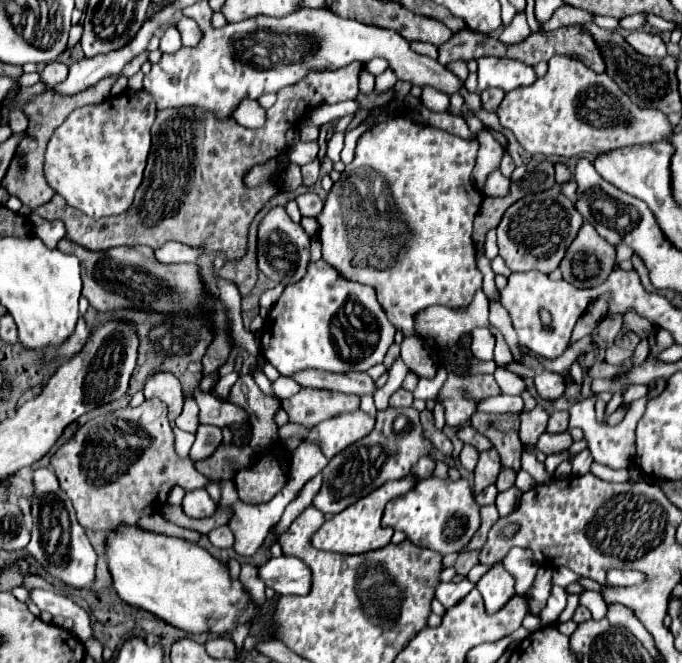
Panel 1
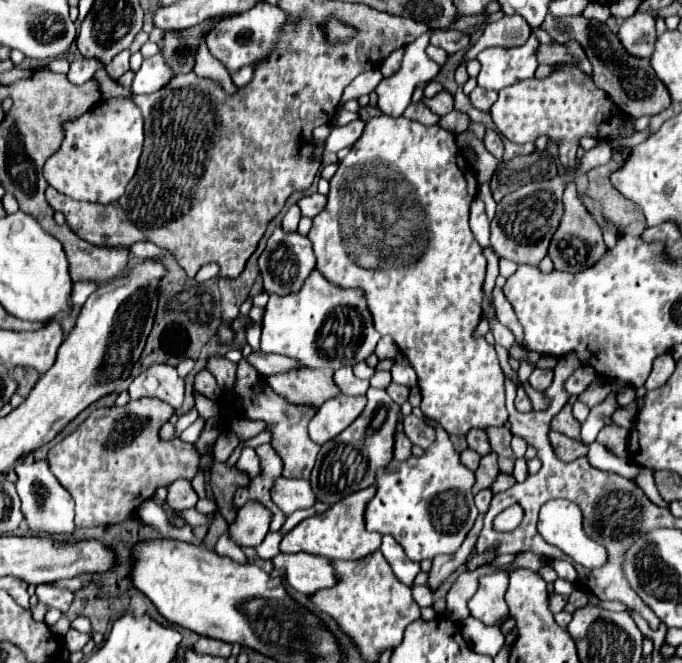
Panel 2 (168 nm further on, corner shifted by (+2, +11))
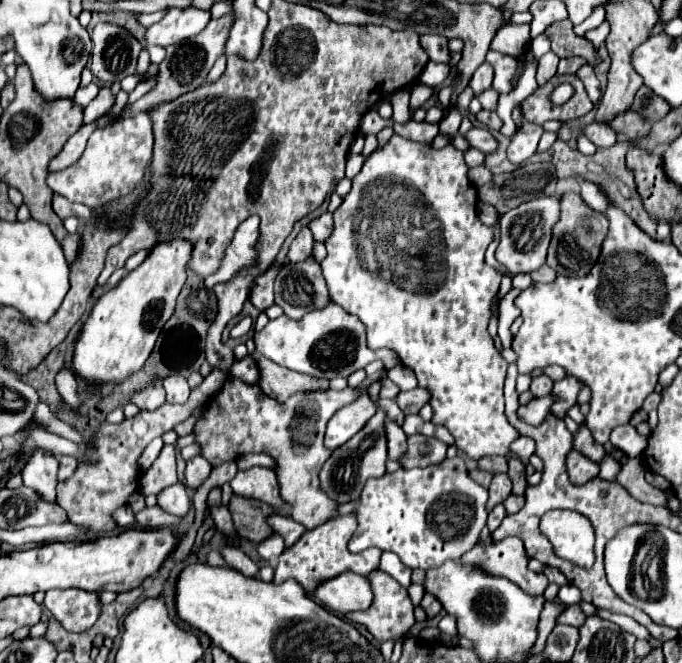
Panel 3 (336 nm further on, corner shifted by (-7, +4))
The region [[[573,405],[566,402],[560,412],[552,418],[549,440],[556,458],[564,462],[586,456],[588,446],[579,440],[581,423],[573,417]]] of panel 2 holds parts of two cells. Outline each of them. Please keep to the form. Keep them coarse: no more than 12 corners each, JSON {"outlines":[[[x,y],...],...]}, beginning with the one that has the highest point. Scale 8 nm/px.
{"outlines":[[[566,402],[552,418],[551,431],[579,440],[581,423]],[[550,430],[549,440],[556,458],[573,461],[586,456],[581,440]]]}

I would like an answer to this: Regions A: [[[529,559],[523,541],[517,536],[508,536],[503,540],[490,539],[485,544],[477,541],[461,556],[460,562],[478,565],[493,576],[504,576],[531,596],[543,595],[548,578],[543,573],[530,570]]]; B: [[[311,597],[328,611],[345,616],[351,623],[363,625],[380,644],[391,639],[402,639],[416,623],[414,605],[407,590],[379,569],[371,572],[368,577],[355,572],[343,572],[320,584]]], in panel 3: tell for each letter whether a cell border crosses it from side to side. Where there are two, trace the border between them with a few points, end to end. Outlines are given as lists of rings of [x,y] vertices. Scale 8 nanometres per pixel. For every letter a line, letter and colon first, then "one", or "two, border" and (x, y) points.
A: one
B: two, border (368, 577), (373, 600), (365, 609), (349, 612), (345, 616)

